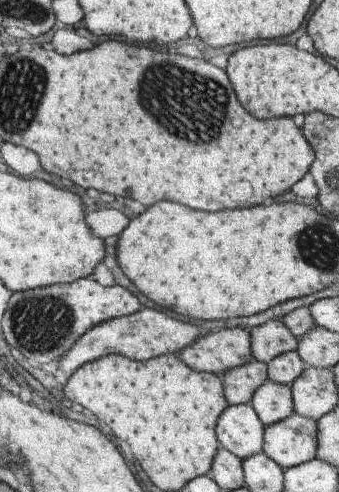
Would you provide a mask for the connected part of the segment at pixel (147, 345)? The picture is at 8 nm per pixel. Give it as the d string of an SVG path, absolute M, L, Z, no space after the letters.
M148 307L138 313L117 317L88 329L88 332L84 333L84 336L81 336L71 349L68 349L68 353L56 361L56 366L68 377L82 365L108 354L118 354L131 360L146 361L166 353L176 354L186 345L192 345L203 333L204 329L192 323L185 323L166 315L164 311Z

